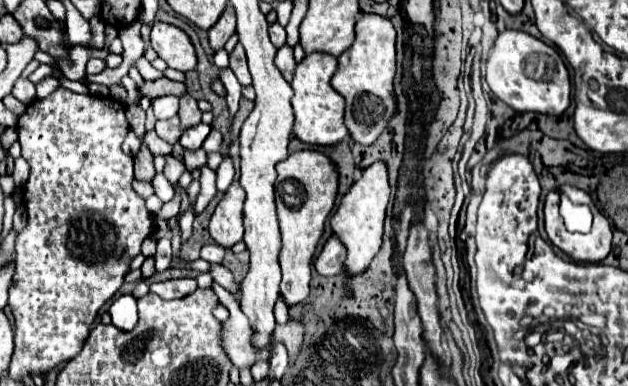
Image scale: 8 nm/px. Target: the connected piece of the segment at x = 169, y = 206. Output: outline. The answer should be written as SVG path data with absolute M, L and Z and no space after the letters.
M177 191L177 195L173 197L173 201L169 201L169 203L165 203L161 209L159 209L159 213L157 213L157 217L161 217L161 219L165 219L165 221L169 221L171 217L175 217L177 213L179 213L179 205L181 205L181 195L179 195L179 191Z

